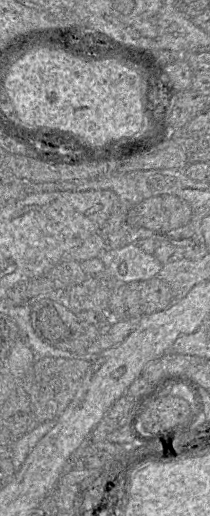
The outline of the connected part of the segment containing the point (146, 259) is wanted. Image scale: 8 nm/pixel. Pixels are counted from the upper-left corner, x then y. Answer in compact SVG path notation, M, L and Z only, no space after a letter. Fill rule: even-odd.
M135 243L117 249L106 249L100 256L112 280L117 283L131 283L157 277L163 267L152 253L147 253Z

